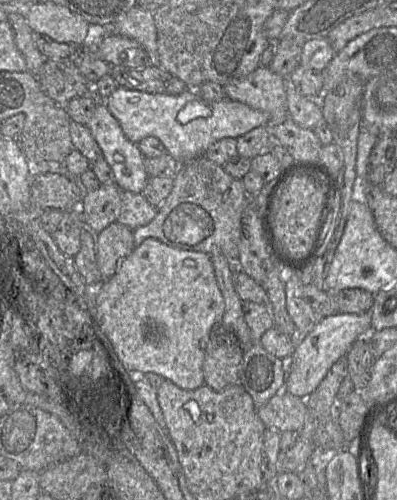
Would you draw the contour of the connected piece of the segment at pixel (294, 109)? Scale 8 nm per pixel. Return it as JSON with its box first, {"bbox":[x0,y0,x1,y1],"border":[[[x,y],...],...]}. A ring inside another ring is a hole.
{"bbox":[284,77,325,130],"border":[[[289,77],[284,81],[289,118],[298,126],[312,130],[319,123],[325,123],[319,100],[300,94]]]}

